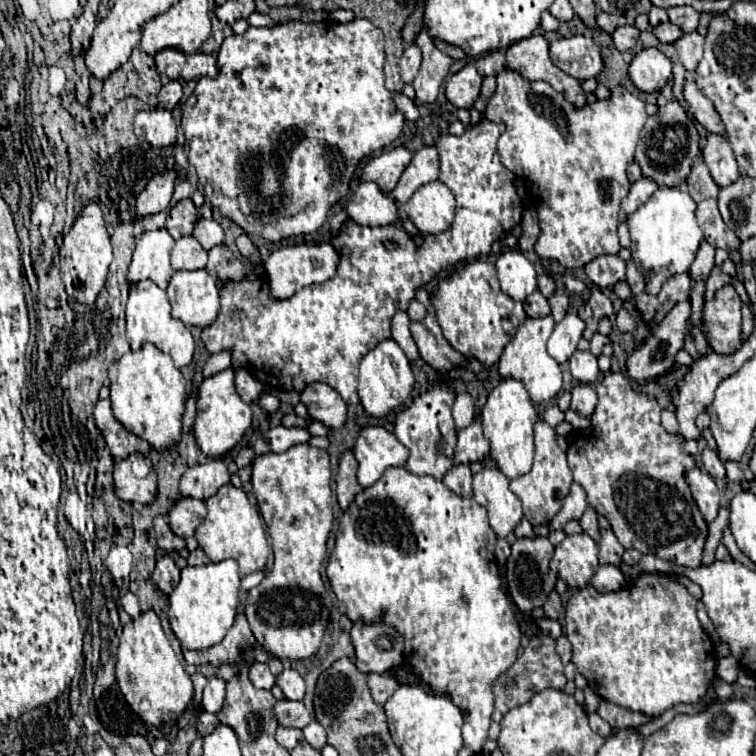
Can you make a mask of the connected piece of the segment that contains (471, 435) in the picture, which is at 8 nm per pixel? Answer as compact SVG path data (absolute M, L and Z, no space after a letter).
M477 418L471 426L459 430L455 444L455 464L471 464L481 462L483 456L489 454L489 440L483 436L481 420Z

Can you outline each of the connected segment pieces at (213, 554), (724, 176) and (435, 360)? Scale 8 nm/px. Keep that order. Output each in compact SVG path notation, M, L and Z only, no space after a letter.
M225 484L205 504L207 504L207 518L197 528L195 538L203 548L203 552L209 556L209 560L221 562L223 558L235 558L239 562L241 576L255 570L263 570L267 566L269 544L263 528L263 518L259 510L249 502L247 494L241 488L235 488L233 484Z
M709 134L707 144L703 146L703 160L711 172L711 178L719 188L733 184L739 178L737 160L729 142L719 134Z
M423 288L417 292L417 298L427 306L429 312L423 322L411 322L411 336L419 348L421 358L435 370L449 370L453 366L461 366L463 362L467 362L467 358L453 350L449 342L443 338L433 306Z

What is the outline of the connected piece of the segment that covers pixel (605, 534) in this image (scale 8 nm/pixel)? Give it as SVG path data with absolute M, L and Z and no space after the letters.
M599 516L599 530L601 530L599 564L615 564L615 566L619 566L625 548L619 544L619 540L615 538L609 522L603 516Z

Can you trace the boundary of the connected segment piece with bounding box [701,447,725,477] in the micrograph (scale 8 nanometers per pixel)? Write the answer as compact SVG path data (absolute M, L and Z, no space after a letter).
M706 447L703 450L701 454L701 460L706 471L708 473L711 473L713 477L716 477L716 471L717 471L717 477L719 477L719 474L725 473L725 468L719 467L719 464L723 463L719 460L717 453L711 448Z

